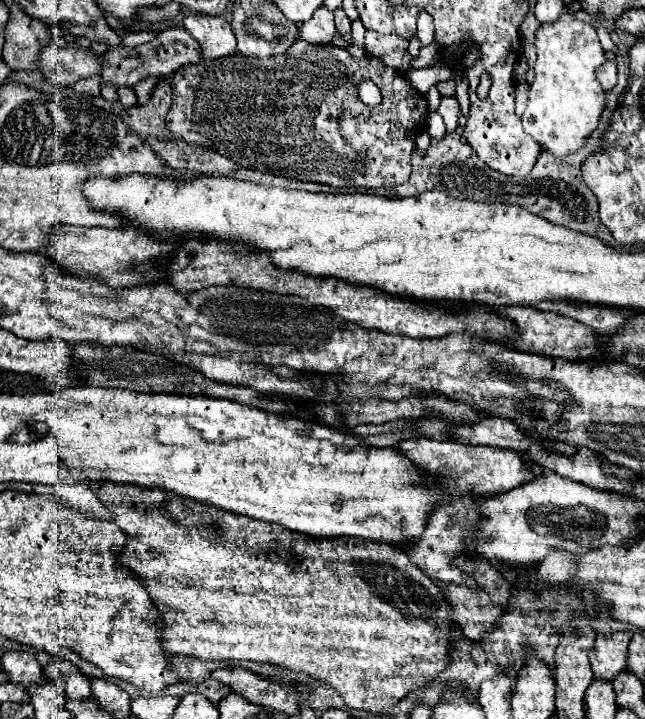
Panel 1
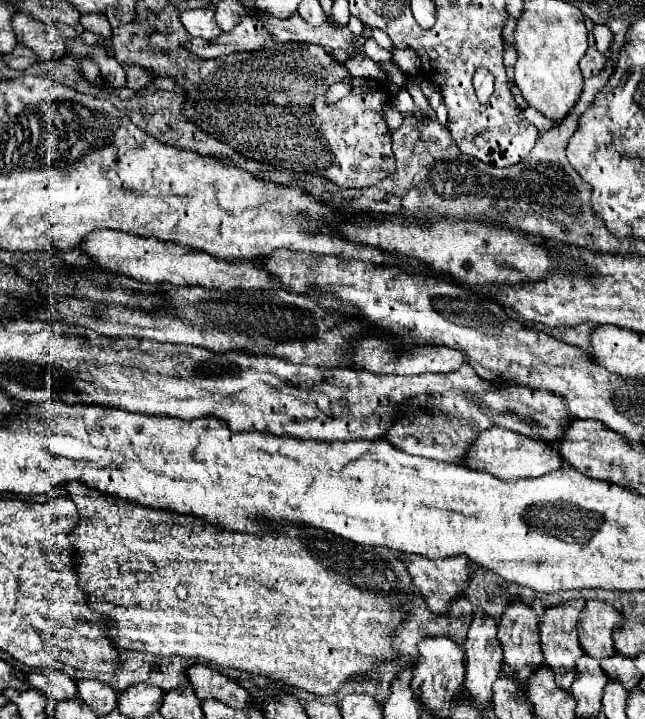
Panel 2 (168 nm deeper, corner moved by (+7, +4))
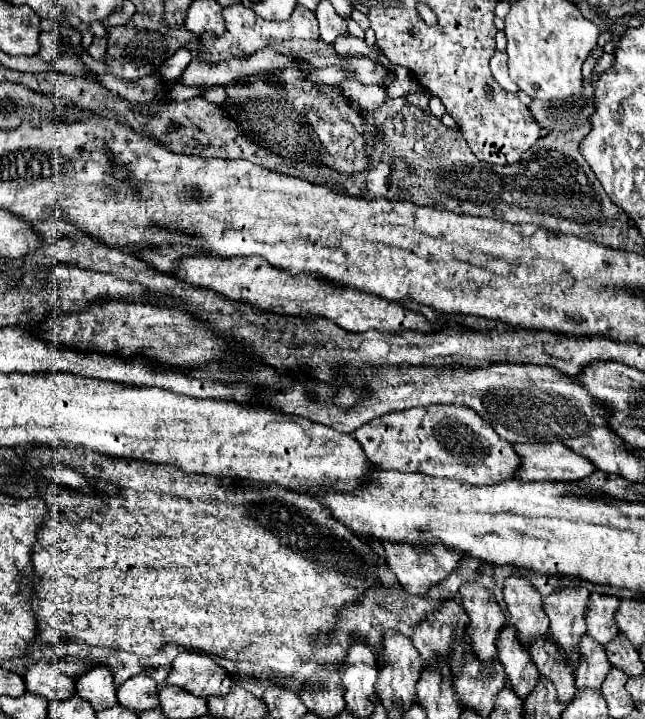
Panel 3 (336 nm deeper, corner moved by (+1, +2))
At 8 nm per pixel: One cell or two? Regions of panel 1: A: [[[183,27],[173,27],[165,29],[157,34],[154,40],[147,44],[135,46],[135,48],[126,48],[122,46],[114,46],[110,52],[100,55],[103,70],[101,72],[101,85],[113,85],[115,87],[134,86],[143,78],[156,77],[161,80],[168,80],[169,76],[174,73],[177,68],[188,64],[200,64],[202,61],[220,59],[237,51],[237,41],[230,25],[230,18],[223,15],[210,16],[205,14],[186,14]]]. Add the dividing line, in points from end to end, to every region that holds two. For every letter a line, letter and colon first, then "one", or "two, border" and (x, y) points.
A: two, border (184, 27), (199, 44), (201, 56), (204, 59)

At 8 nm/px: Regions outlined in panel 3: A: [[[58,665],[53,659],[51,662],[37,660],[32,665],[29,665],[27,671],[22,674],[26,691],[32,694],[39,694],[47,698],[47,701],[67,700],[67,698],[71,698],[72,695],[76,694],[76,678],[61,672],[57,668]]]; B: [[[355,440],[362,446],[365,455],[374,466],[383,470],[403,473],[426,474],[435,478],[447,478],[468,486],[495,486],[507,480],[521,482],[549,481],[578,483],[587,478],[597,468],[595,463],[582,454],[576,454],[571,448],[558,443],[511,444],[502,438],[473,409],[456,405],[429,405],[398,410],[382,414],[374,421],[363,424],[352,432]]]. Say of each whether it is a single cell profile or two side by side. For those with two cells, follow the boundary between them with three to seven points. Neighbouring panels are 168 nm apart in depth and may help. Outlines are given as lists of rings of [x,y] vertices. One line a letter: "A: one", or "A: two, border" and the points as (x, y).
A: one
B: two, border (514, 445), (514, 452), (519, 457), (519, 464), (514, 472), (514, 478)

